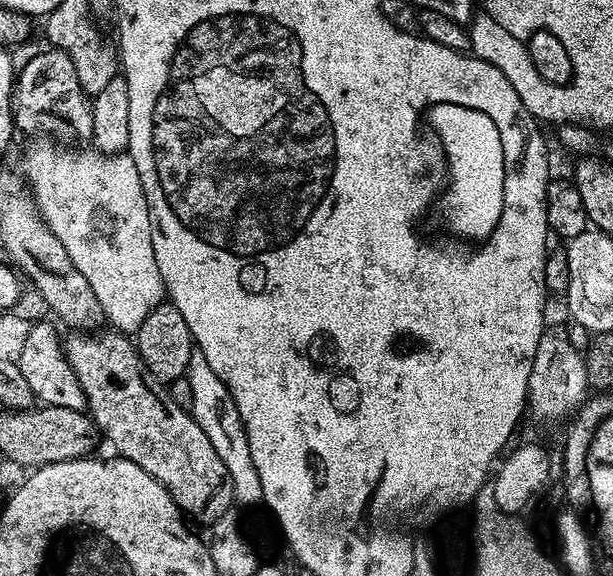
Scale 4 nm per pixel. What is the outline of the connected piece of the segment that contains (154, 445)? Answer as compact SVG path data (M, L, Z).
M70 332L64 338L66 359L83 389L85 409L97 433L114 445L115 455L140 464L148 476L164 484L183 515L198 522L216 521L236 502L224 460L216 456L216 448L204 436L204 428L169 396L164 397L163 391L158 391L159 383L148 371L130 367L130 362L139 361L135 343L131 339L129 342L125 333L109 333L97 338L94 332Z

